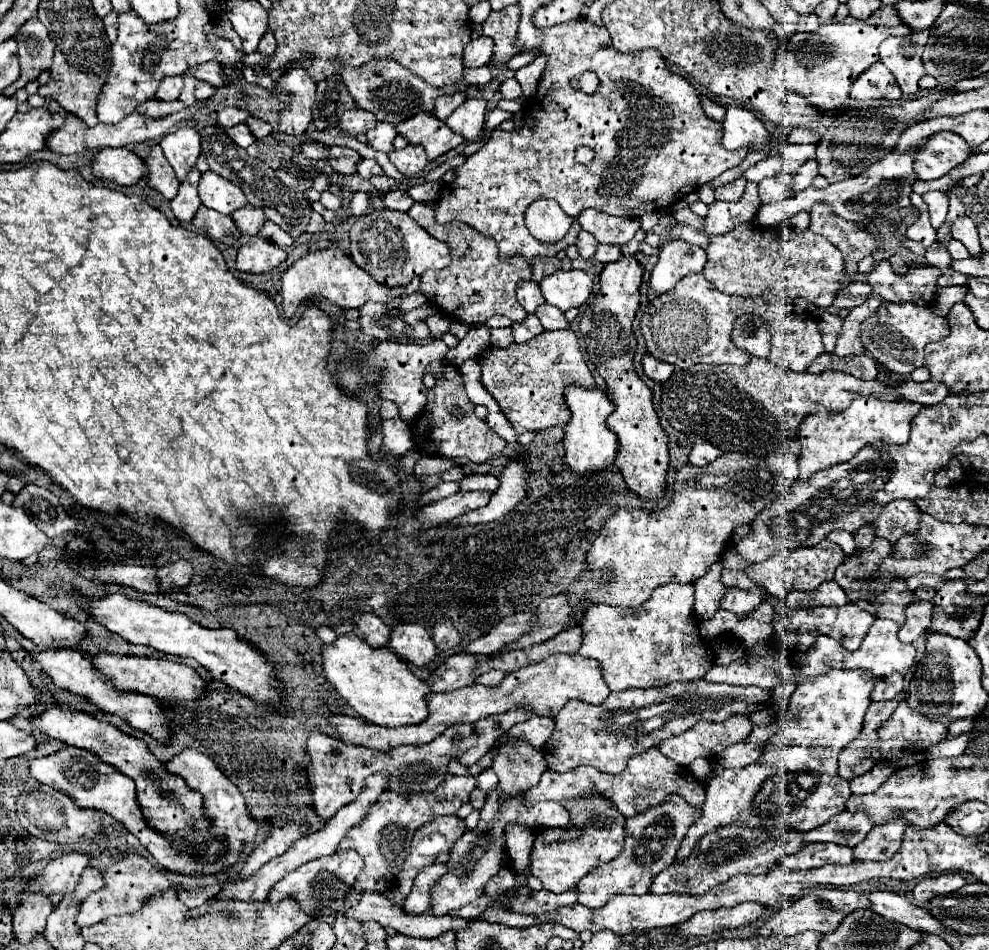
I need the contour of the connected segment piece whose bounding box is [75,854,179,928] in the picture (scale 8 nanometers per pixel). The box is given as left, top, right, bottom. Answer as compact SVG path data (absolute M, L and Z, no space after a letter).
M127 854L121 860L117 860L115 864L107 866L103 872L103 880L105 886L99 892L93 892L91 896L87 896L81 906L79 906L79 914L75 918L77 928L87 928L93 926L109 916L121 916L121 914L131 914L135 910L139 910L149 896L153 896L155 892L163 892L163 890L177 890L179 886L173 884L171 880L167 880L163 876L161 870L155 870L151 866L151 862L141 856L141 854Z

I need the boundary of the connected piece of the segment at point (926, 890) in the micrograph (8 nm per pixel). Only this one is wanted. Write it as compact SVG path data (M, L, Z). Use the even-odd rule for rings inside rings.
M947 872L947 874L933 876L933 878L923 878L913 888L913 898L917 902L929 902L933 896L951 894L959 890L963 884L965 884L965 878L959 872Z

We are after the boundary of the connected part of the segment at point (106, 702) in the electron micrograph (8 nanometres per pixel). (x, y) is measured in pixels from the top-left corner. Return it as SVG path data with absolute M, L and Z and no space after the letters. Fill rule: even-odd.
M59 648L59 650L45 650L45 652L31 652L31 662L43 672L47 674L59 688L65 688L73 694L85 696L89 698L99 710L103 712L111 712L115 716L125 718L133 728L147 732L155 738L159 738L161 742L167 742L167 718L161 716L159 704L155 702L155 698L145 696L145 694L137 694L137 692L125 692L125 690L117 690L107 678L103 678L103 674L99 674L95 670L95 666L91 666L89 658L85 654L81 654L79 650L71 650L71 648Z

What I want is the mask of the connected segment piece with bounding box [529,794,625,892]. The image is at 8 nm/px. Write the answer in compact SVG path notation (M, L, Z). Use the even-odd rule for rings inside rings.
M589 794L585 798L589 802L585 810L573 812L573 824L579 828L581 836L575 840L559 840L559 842L543 842L543 830L537 832L537 840L531 850L531 874L543 882L543 888L551 892L563 892L577 884L589 870L611 862L623 850L625 838L625 816L601 794Z

